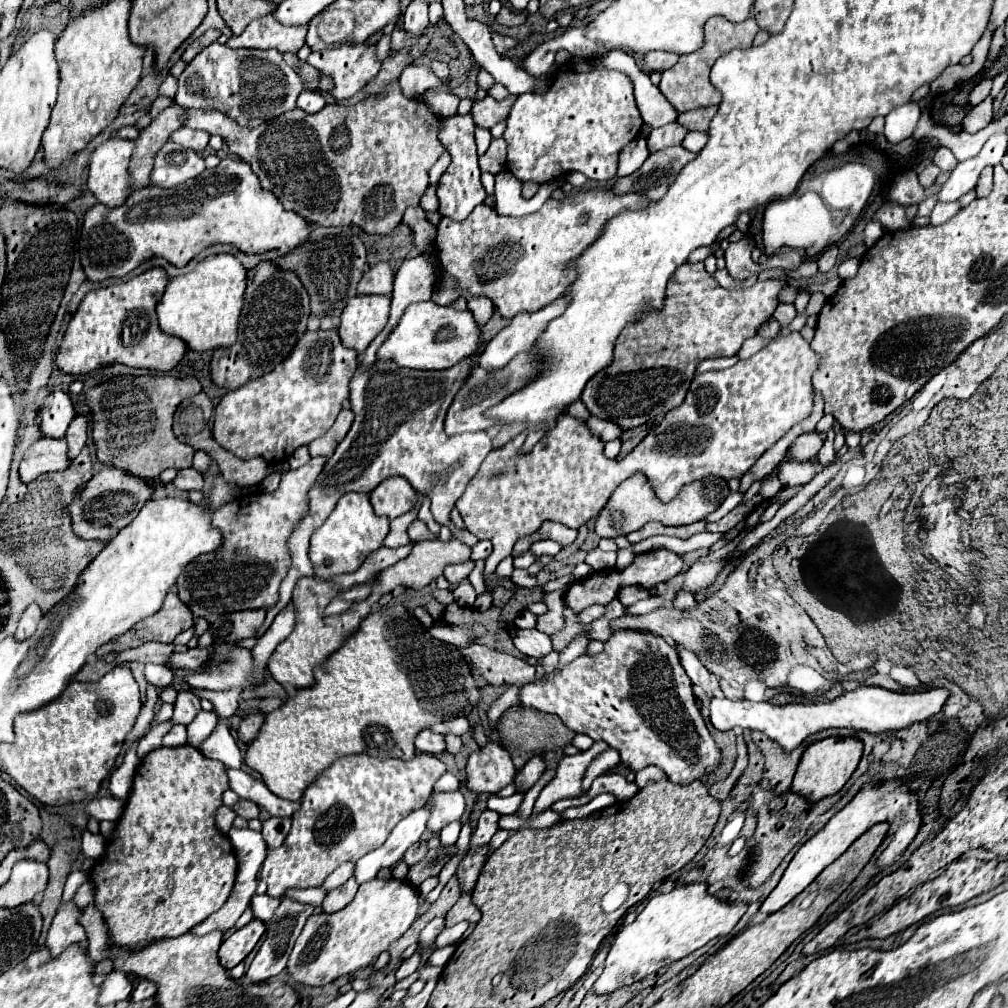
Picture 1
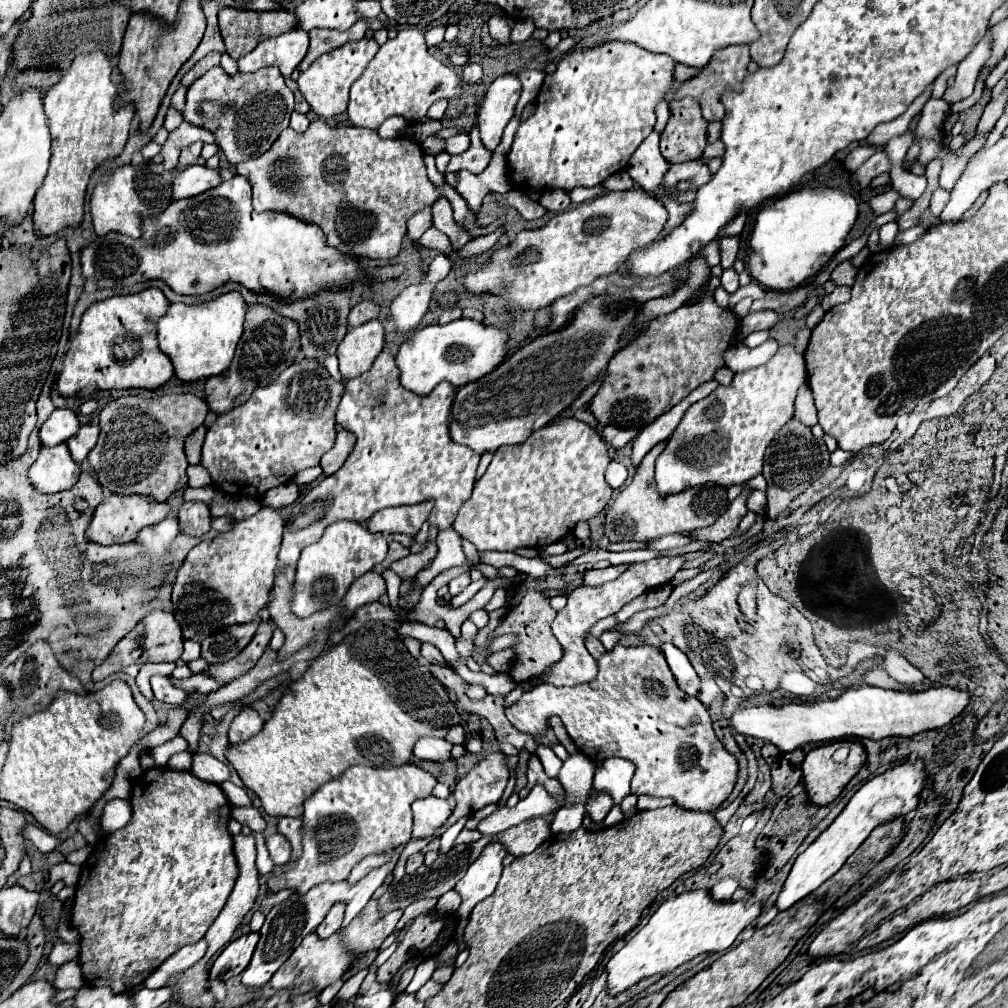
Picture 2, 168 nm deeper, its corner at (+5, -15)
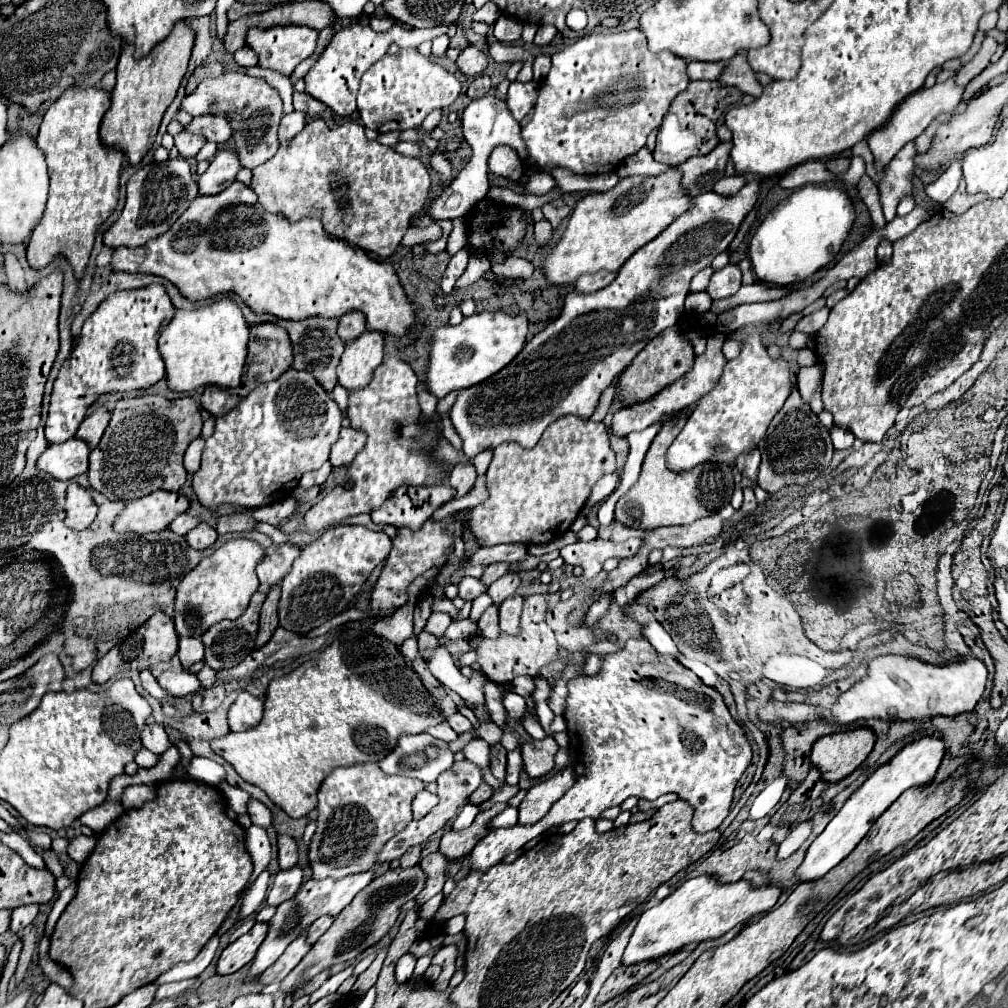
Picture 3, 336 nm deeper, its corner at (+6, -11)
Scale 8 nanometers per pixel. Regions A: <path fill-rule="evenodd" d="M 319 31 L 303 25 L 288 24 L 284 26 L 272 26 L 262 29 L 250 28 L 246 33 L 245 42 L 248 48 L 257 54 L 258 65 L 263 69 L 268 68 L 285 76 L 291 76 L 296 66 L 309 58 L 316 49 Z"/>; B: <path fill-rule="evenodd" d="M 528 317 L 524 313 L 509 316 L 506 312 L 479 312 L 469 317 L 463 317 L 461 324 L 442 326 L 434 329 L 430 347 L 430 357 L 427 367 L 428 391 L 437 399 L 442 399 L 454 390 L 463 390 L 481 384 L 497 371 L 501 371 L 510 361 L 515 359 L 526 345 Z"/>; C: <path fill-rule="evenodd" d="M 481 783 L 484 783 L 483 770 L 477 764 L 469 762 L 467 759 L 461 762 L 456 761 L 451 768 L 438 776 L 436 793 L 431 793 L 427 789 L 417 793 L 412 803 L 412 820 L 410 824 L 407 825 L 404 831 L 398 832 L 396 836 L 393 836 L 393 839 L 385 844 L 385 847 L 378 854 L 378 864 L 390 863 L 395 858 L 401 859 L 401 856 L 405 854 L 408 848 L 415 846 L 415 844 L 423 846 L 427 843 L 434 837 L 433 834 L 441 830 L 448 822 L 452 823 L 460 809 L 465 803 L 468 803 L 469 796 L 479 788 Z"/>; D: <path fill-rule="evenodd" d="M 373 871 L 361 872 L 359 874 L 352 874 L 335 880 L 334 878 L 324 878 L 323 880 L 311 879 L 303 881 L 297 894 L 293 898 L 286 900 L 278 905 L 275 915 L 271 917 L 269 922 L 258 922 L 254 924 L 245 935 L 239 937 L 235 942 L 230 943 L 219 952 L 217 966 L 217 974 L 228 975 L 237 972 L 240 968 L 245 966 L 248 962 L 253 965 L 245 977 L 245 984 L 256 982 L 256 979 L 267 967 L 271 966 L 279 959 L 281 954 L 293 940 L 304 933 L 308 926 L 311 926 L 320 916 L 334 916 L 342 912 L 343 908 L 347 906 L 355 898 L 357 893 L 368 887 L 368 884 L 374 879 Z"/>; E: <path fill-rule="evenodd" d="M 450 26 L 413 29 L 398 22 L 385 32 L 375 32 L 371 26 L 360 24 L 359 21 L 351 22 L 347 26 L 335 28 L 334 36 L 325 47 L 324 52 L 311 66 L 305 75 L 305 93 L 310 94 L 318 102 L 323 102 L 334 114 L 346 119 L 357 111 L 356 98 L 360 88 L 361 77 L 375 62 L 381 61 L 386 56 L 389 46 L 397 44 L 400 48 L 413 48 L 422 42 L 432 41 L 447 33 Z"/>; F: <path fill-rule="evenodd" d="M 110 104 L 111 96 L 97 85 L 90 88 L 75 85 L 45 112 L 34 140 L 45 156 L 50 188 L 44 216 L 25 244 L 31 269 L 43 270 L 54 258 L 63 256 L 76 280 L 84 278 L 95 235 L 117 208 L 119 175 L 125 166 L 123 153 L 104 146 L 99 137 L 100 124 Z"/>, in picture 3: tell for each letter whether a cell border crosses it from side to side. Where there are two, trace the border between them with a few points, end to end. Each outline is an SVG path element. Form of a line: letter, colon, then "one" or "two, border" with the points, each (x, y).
A: one
B: one
C: two, border (436, 792), (438, 802), (419, 819), (412, 819)
D: two, border (268, 922), (266, 935), (252, 961)
E: one
F: one

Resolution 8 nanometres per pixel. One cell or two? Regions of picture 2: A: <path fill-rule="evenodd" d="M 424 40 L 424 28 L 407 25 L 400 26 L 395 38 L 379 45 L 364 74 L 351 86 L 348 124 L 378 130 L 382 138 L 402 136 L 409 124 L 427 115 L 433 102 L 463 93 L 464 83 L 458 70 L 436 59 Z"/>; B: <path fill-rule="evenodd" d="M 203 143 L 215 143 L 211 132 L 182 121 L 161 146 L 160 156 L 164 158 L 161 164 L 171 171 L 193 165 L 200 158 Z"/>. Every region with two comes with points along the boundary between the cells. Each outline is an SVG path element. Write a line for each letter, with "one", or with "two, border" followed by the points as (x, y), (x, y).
A: two, border (410, 123), (402, 115), (393, 115), (388, 117), (377, 129)
B: two, border (202, 143), (198, 140), (193, 141), (179, 152), (179, 167)

